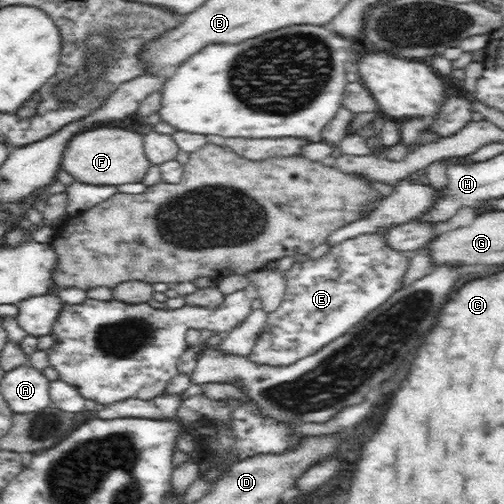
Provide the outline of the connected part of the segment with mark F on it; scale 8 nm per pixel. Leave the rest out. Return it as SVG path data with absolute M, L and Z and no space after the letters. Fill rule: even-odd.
M98 127L74 135L64 150L60 170L68 172L79 183L96 186L115 186L142 182L148 170L148 158L142 148L142 134L120 130L118 127Z

